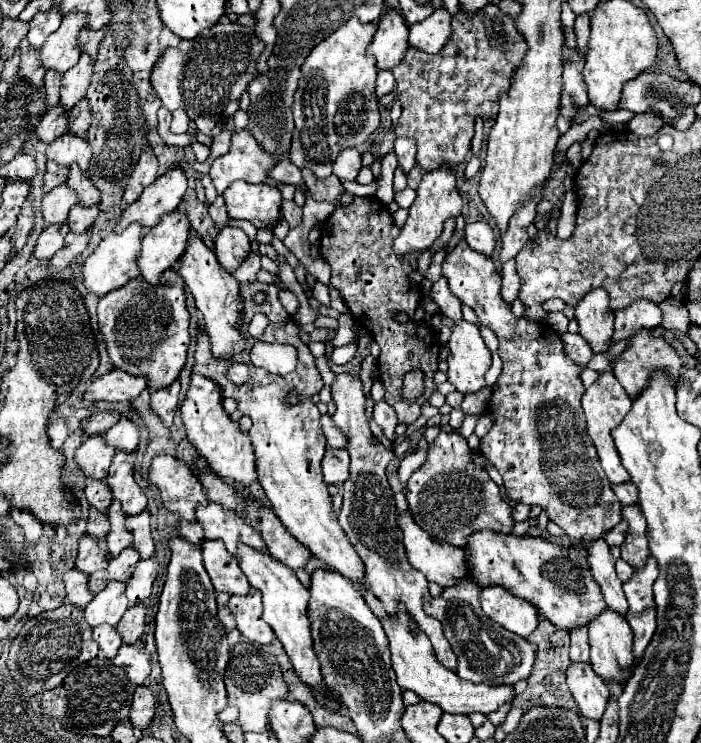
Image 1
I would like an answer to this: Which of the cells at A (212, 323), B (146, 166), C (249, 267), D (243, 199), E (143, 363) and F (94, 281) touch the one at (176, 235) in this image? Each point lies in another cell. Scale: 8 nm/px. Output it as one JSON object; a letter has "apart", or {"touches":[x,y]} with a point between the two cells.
{"A":{"touches":[186,244]},"B":"apart","C":"apart","D":"apart","E":{"touches":[160,279]},"F":{"touches":[139,254]}}

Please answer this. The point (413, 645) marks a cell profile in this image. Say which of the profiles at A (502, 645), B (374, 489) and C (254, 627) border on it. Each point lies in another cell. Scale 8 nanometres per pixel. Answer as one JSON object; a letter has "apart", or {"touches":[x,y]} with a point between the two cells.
{"A":{"touches":[481,682]},"B":{"touches":[433,651]},"C":"apart"}

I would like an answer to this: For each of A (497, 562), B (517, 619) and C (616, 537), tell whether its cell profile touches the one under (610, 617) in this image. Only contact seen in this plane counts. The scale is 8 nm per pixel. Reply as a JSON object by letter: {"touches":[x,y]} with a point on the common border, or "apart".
{"A":{"touches":[597,614]},"B":"apart","C":"apart"}

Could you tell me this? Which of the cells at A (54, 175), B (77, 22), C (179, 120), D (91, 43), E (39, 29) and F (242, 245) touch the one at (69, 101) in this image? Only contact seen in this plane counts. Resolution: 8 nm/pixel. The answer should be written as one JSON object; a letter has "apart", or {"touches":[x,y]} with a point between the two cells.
{"A":"apart","B":{"touches":[74,65]},"C":"apart","D":{"touches":[88,54]},"E":"apart","F":"apart"}

